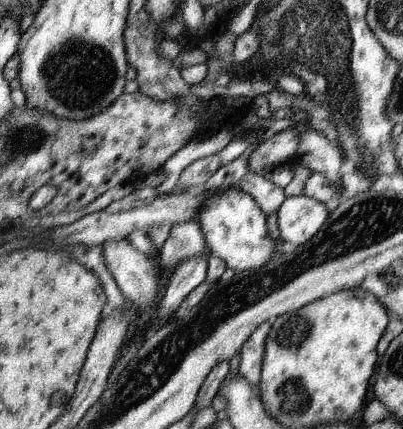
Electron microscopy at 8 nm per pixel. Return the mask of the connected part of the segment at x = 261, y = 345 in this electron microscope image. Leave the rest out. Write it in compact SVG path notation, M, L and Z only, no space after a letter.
M270 323L259 325L251 337L241 347L241 363L239 363L240 374L247 379L247 383L253 389L259 389L261 381L261 369L263 369L263 355L265 355L265 339L271 329Z

